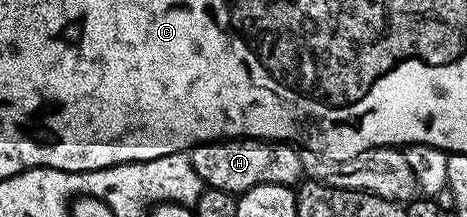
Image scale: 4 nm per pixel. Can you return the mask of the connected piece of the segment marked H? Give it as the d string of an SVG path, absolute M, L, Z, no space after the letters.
M231 137L221 141L197 143L190 148L188 154L192 169L196 169L207 188L241 193L256 185L284 185L293 188L303 178L302 159L297 150L299 151L297 146L286 141Z

